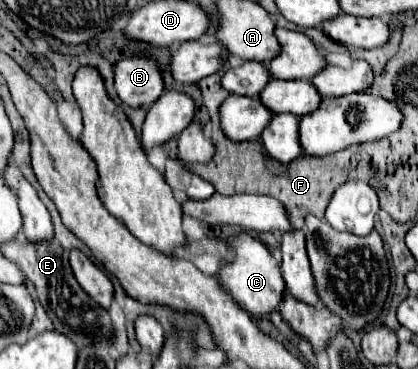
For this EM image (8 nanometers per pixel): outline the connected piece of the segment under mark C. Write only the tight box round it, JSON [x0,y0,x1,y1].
[219,233,285,317]

